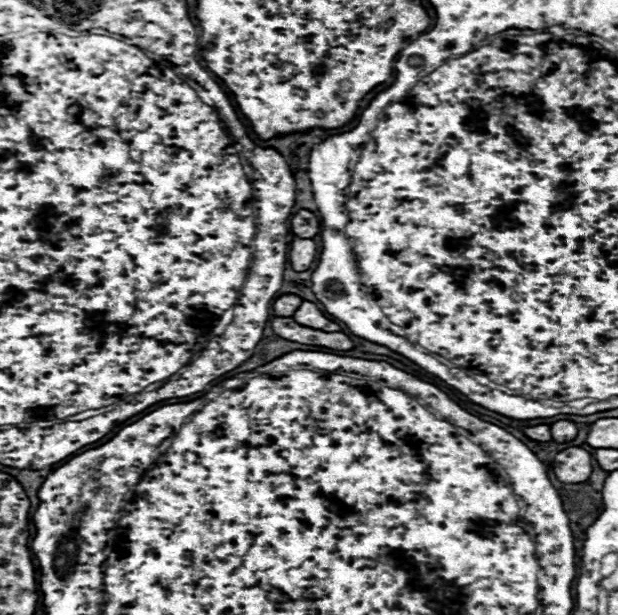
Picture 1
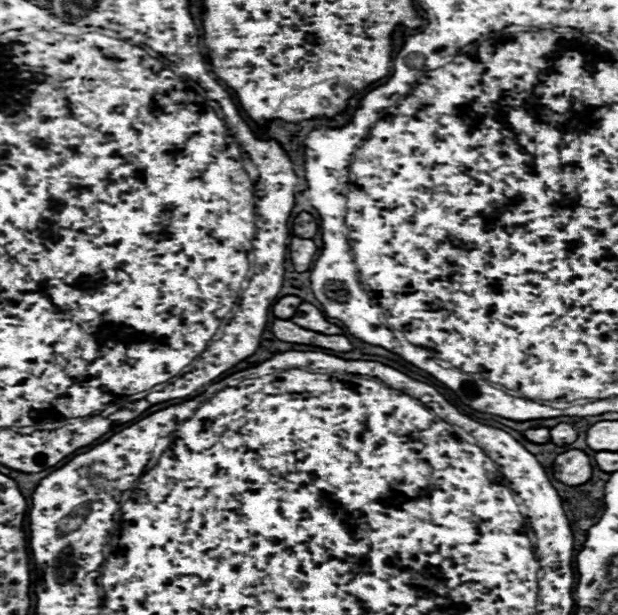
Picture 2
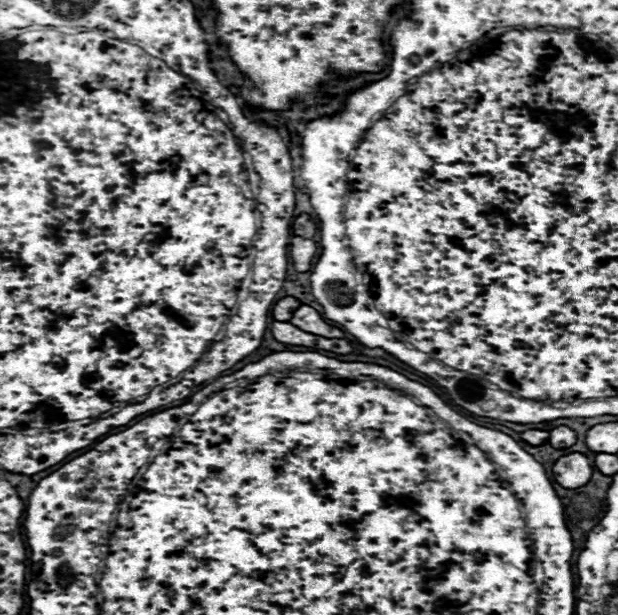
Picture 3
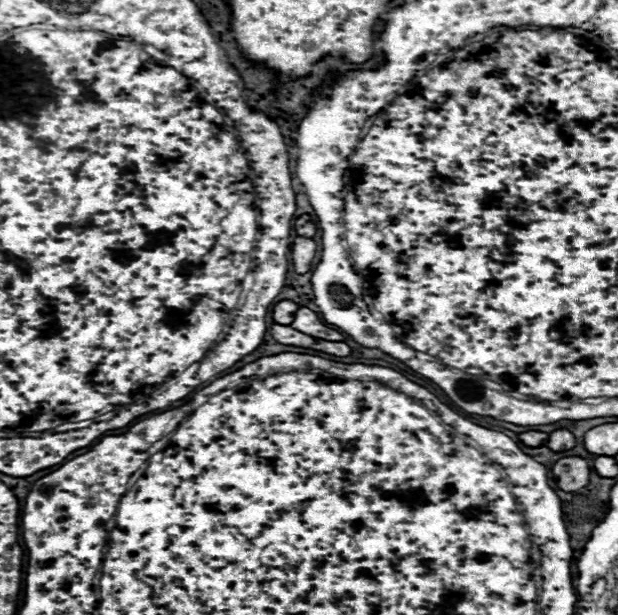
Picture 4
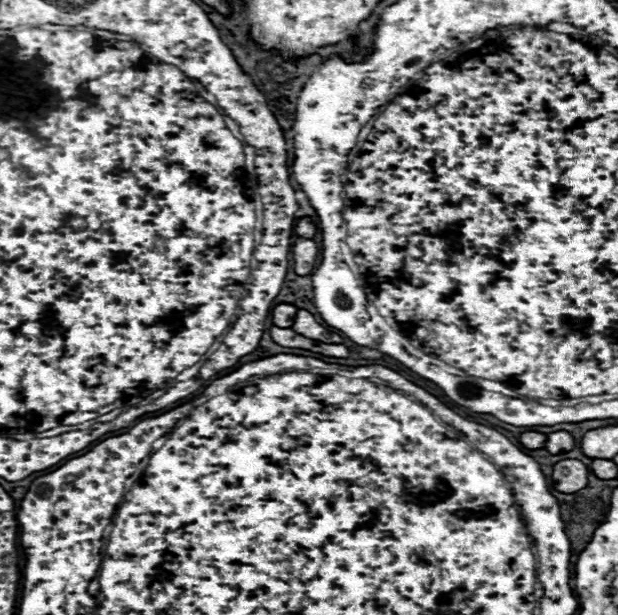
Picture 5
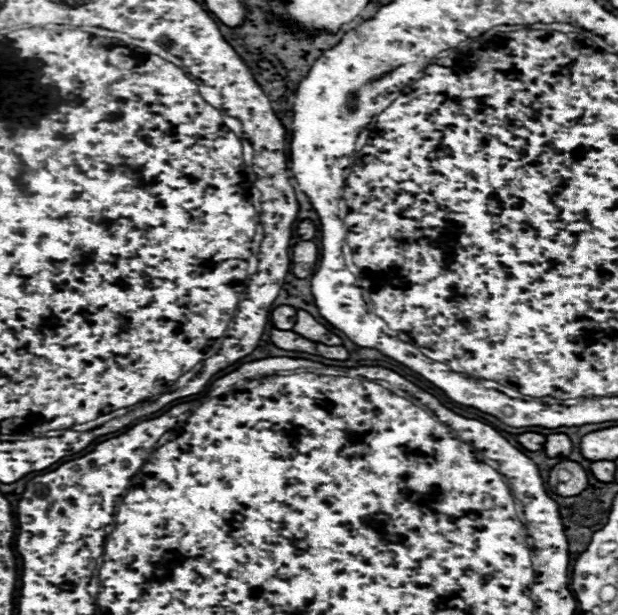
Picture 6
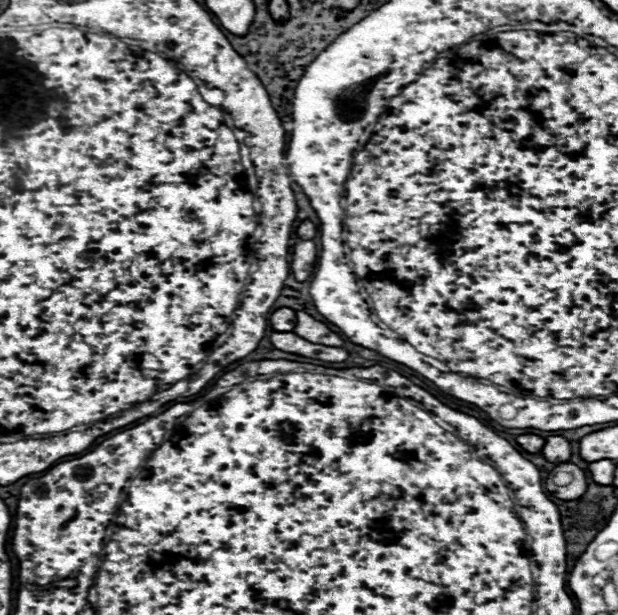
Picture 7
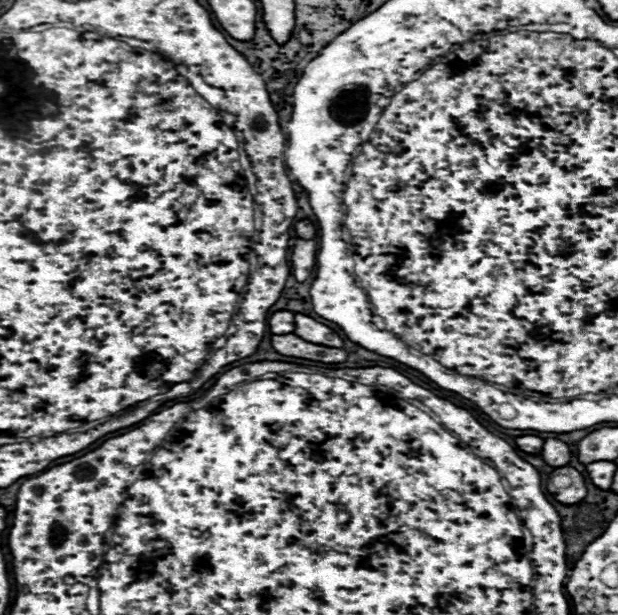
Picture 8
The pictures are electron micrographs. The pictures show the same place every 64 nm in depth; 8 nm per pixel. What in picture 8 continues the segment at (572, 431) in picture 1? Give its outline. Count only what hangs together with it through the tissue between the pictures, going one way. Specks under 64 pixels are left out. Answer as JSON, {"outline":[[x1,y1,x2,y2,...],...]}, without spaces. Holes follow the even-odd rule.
{"outline":[[548,438,544,442,540,456,550,466,566,466,570,462,570,448,568,448,566,442,562,442,558,438]]}

